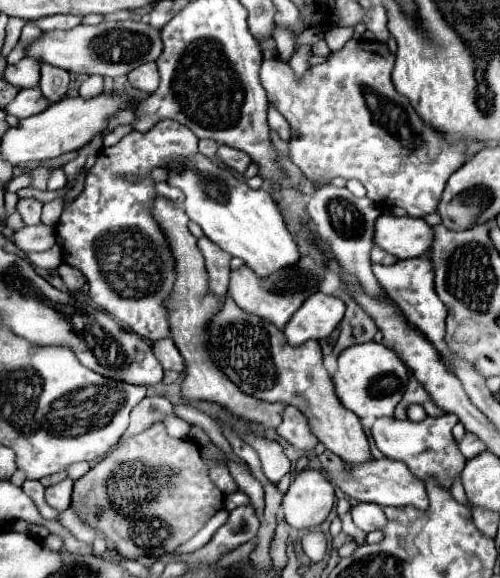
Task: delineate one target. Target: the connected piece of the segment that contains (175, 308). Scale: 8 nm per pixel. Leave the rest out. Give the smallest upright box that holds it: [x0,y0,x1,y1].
[152,195,284,429]

